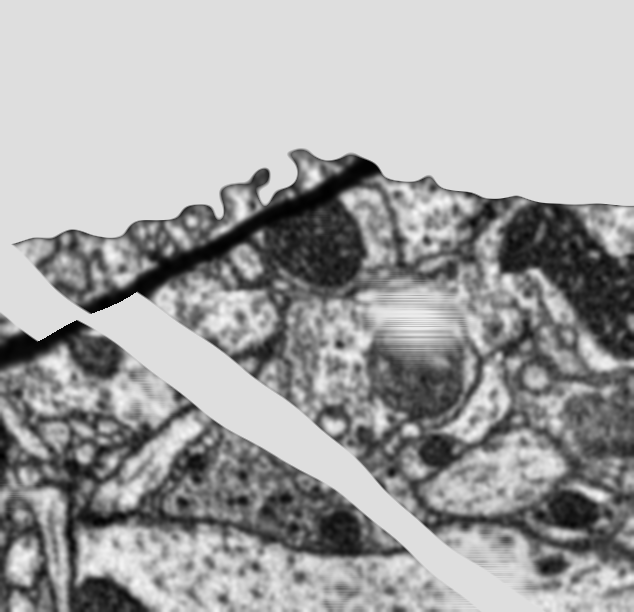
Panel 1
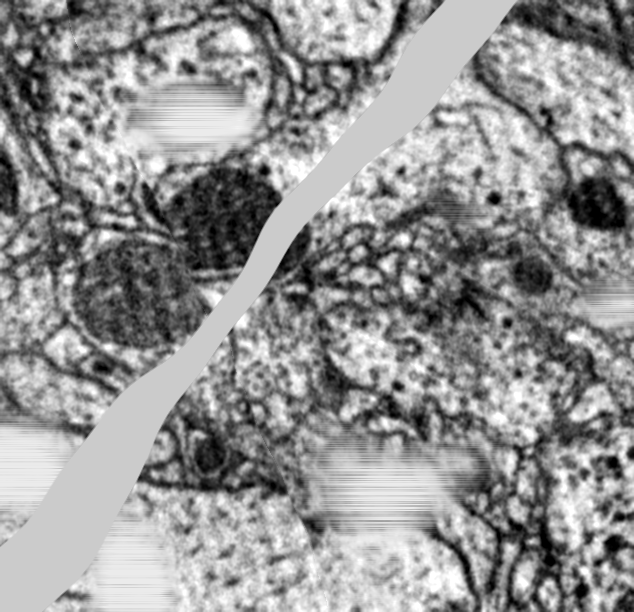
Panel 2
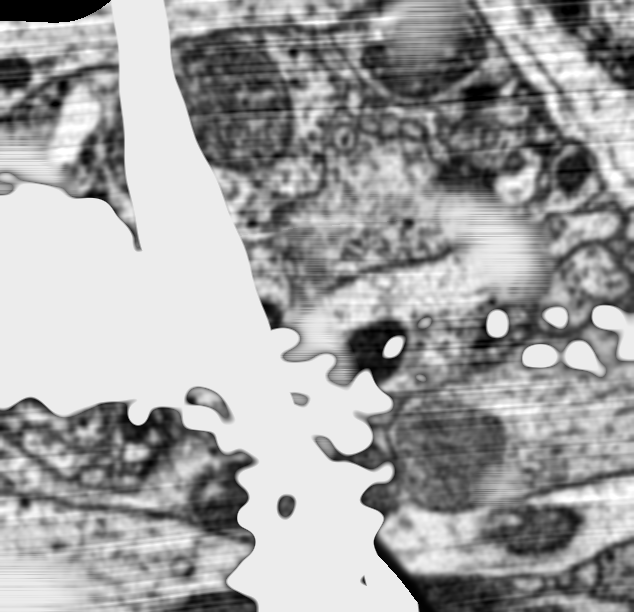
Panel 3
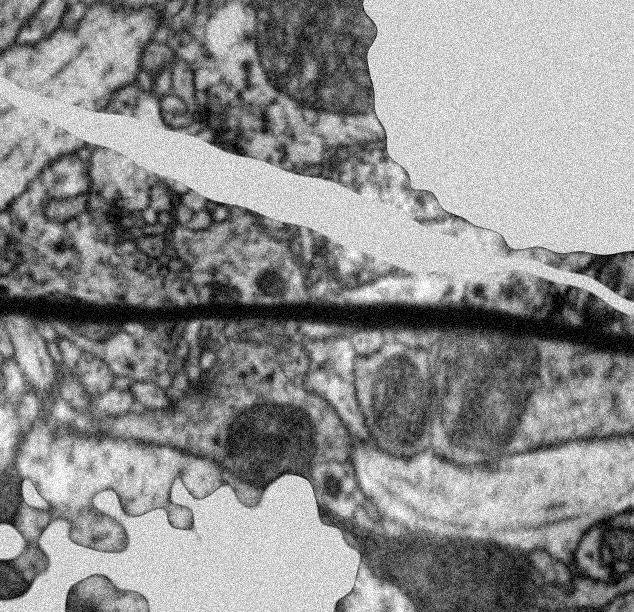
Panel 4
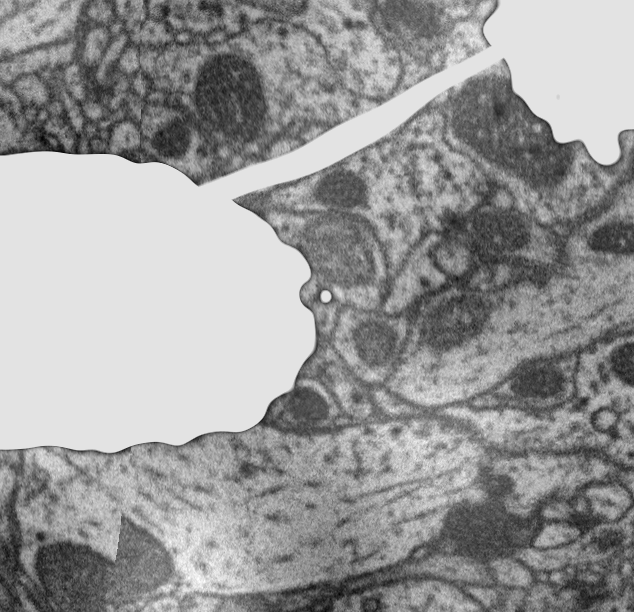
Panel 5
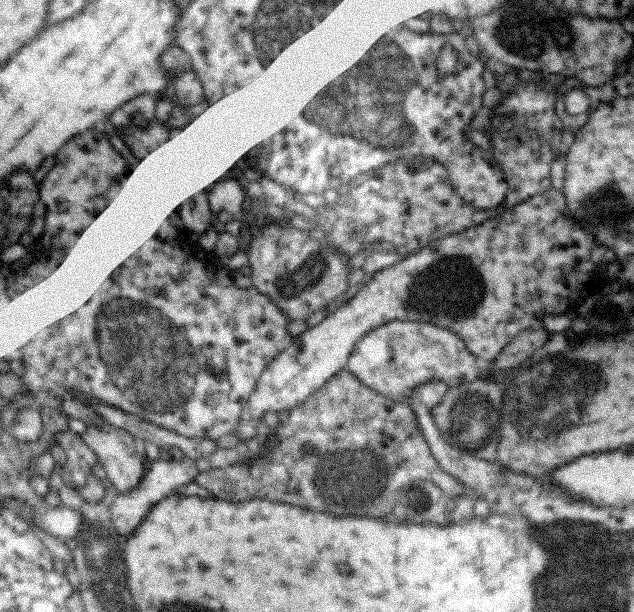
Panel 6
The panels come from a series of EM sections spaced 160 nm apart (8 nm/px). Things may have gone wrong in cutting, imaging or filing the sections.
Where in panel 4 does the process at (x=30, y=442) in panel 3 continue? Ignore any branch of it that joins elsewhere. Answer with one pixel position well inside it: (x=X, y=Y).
(x=96, y=377)

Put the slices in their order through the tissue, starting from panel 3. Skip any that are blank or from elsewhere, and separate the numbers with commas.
3, 4, 6, 5, 1, 2

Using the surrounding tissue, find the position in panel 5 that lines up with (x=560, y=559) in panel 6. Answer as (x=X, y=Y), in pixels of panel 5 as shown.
(x=455, y=480)

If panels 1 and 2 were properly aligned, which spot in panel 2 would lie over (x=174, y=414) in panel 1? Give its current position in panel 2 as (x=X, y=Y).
(x=390, y=394)

